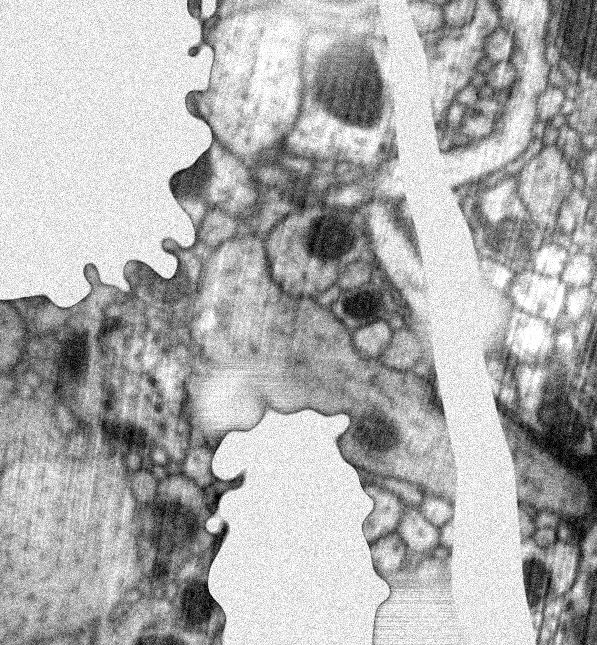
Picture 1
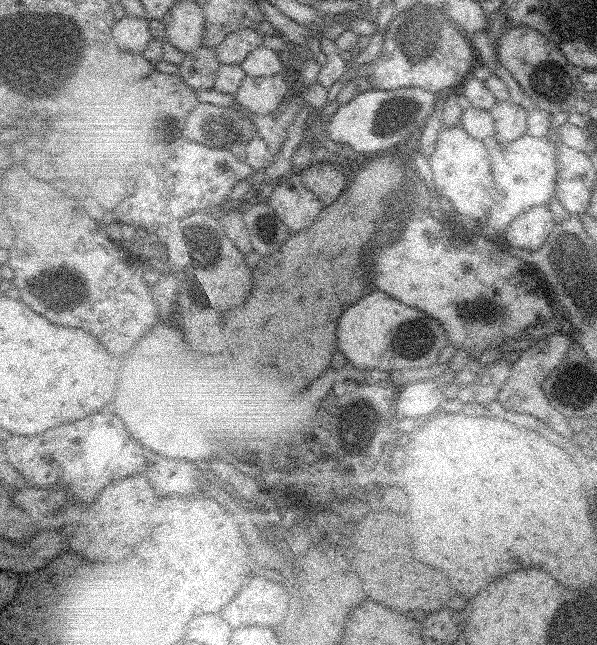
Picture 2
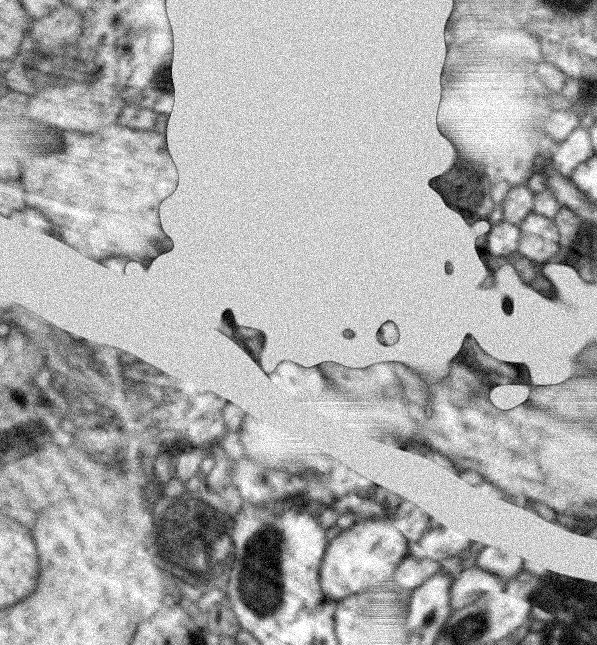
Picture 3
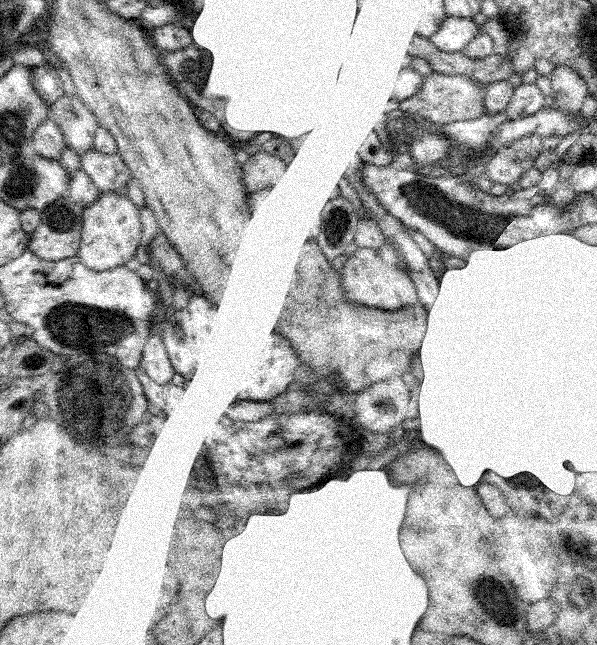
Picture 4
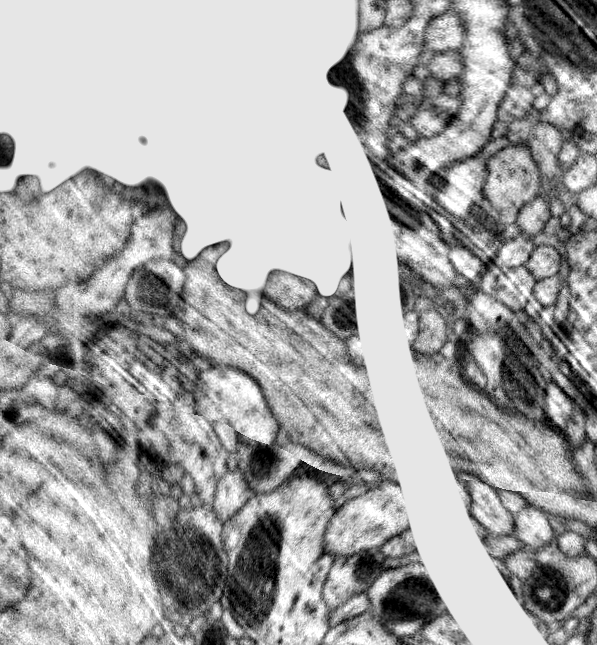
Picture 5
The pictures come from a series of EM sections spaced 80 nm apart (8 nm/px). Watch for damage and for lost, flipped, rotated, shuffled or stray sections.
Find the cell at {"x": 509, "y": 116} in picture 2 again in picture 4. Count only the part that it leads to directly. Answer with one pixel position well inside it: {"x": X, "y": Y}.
{"x": 104, "y": 170}

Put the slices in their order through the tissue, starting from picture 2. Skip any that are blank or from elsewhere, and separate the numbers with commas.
2, 1, 5, 4, 3

